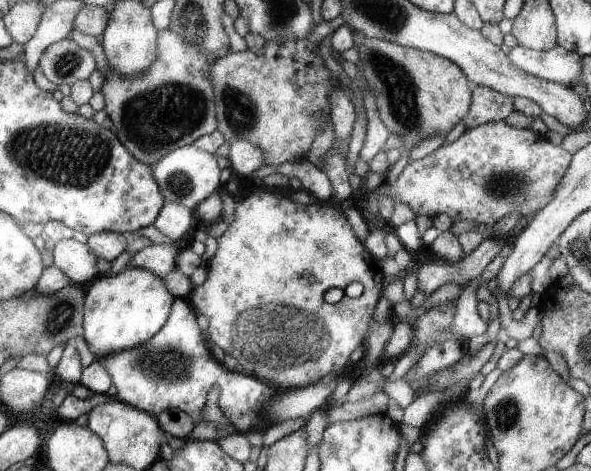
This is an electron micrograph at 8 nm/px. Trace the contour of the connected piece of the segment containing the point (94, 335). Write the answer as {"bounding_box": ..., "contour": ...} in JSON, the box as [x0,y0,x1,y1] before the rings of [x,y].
{"bounding_box":[83,266,176,360],"contour":[[[130,266],[121,274],[103,274],[85,290],[83,337],[95,360],[123,353],[153,339],[167,324],[176,301],[161,277],[149,270]]]}

